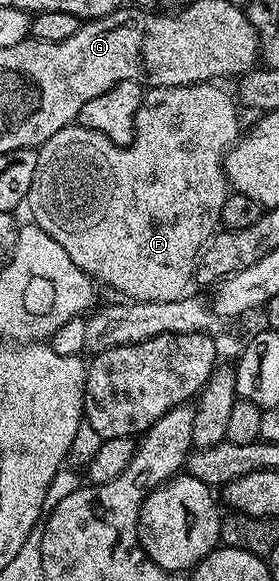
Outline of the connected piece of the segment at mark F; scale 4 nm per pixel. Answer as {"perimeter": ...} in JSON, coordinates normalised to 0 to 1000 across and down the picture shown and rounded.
{"perimeter":[[[692,143],[670,150],[545,150],[513,162],[509,179],[487,194],[487,222],[480,224],[480,244],[462,253],[419,253],[387,236],[344,229],[312,219],[254,215],[194,229],[172,243],[133,255],[129,291],[115,305],[93,356],[104,356],[111,379],[136,392],[158,396],[208,417],[258,442],[272,458],[355,489],[384,487],[409,501],[427,501],[427,509],[466,518],[513,522],[516,518],[616,518],[645,515],[670,506],[667,494],[699,478],[710,465],[710,446],[738,425],[738,417],[785,396],[796,382],[796,361],[817,334],[817,310],[803,275],[810,262],[853,244],[857,179],[842,165],[810,157],[792,157],[792,148],[767,143]]]}

